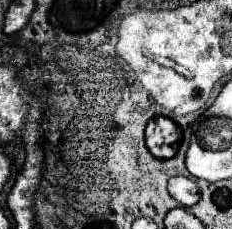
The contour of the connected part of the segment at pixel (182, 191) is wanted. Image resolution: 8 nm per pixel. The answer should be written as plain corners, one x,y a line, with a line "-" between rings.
175,176
169,180
169,194
185,208
199,202
199,188
195,180
185,178
185,176

